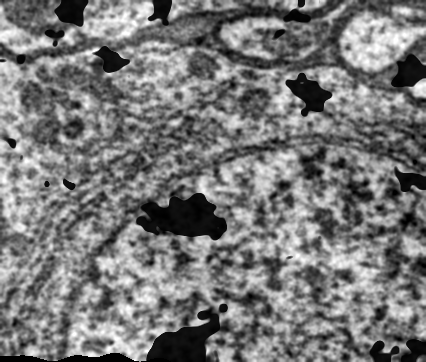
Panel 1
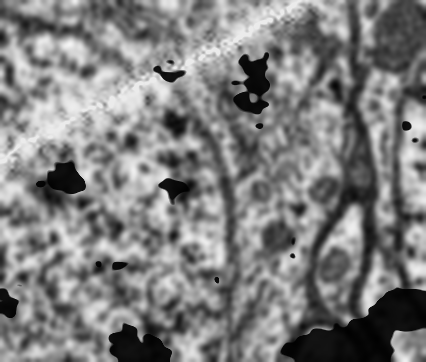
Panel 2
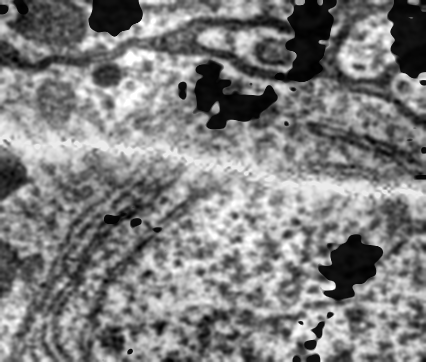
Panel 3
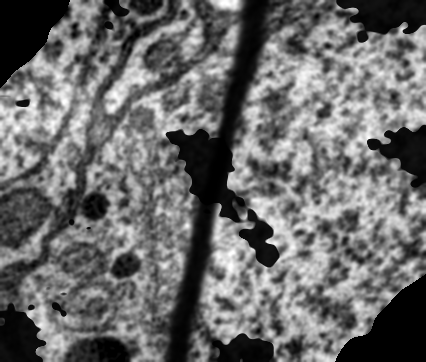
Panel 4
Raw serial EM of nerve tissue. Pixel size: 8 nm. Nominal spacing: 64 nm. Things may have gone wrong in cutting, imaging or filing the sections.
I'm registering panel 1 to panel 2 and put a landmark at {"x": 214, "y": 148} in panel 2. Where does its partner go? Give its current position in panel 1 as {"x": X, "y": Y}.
{"x": 178, "y": 176}

